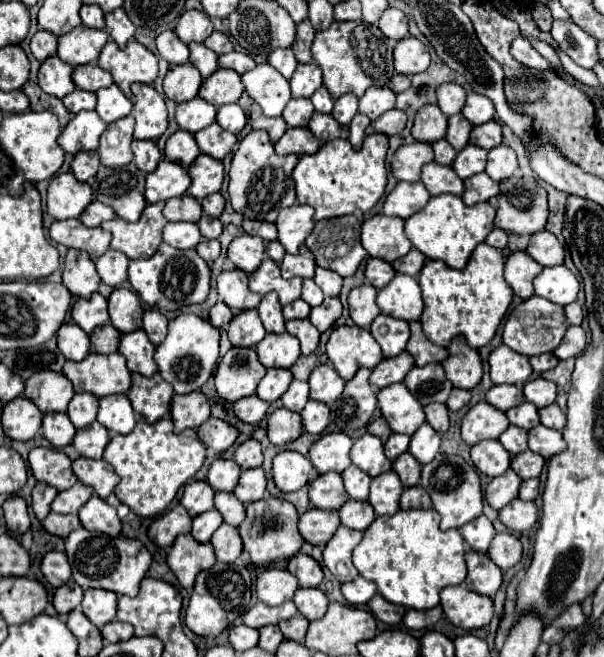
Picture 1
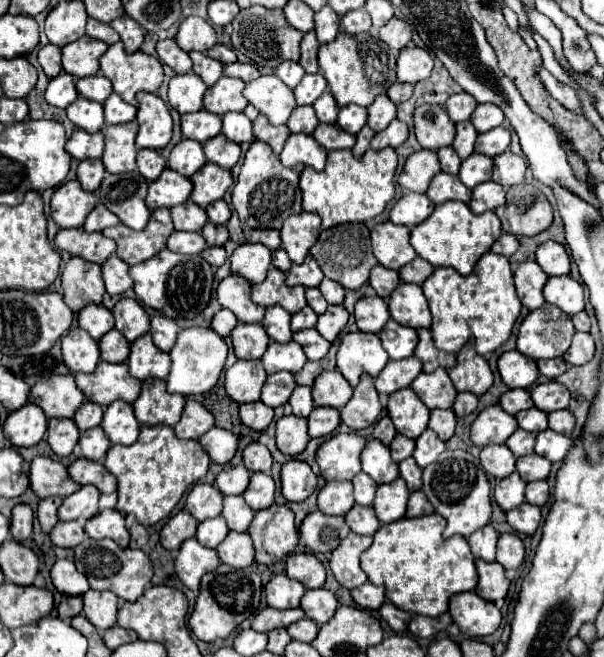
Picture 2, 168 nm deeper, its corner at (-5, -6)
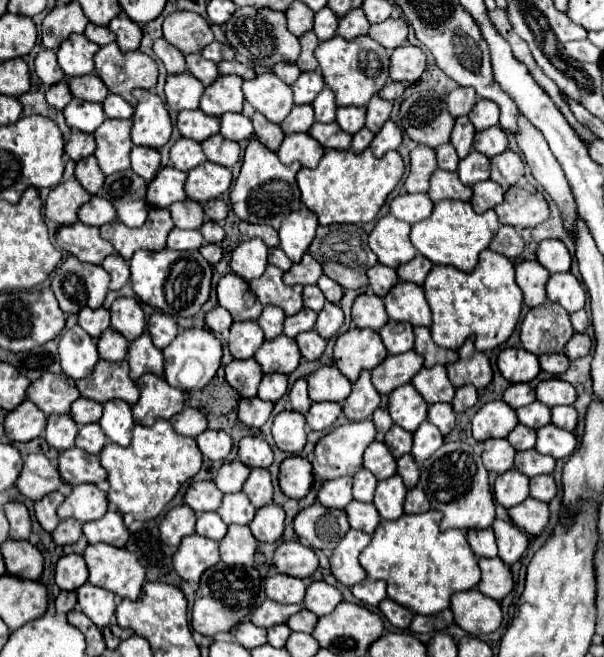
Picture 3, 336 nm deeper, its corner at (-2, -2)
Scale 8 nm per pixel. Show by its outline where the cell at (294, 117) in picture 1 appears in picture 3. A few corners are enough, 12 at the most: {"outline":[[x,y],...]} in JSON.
{"outline":[[294,106],[280,126],[284,134],[308,132],[312,106]]}

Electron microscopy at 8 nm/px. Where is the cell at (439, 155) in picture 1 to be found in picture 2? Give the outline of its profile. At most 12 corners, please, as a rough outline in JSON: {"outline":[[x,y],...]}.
{"outline":[[451,146],[437,150],[441,170],[457,174],[461,158]]}

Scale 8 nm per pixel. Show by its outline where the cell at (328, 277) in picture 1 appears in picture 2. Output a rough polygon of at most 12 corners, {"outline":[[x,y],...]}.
{"outline":[[329,278],[319,284],[329,304],[343,304],[345,288]]}

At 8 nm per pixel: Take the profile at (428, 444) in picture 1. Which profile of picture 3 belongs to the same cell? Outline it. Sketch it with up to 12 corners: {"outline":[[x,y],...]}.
{"outline":[[430,422],[414,432],[412,456],[428,460],[444,436]]}

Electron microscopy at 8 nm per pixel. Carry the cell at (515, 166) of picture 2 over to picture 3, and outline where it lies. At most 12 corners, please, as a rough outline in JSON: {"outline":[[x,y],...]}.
{"outline":[[512,150],[492,158],[490,180],[502,188],[518,184],[524,162]]}

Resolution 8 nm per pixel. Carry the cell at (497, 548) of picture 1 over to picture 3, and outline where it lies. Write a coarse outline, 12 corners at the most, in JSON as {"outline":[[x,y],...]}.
{"outline":[[494,520],[498,556],[518,562],[528,548],[528,534],[504,520]]}

